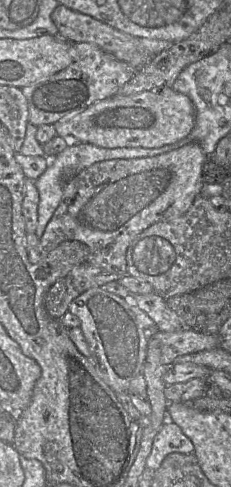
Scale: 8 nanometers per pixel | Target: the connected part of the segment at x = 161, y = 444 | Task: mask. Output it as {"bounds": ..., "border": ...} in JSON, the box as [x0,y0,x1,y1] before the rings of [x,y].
{"bounds":[146,421,194,471],"border":[[[166,421],[153,439],[146,468],[155,471],[165,457],[172,453],[193,454],[194,445],[178,425]]]}

